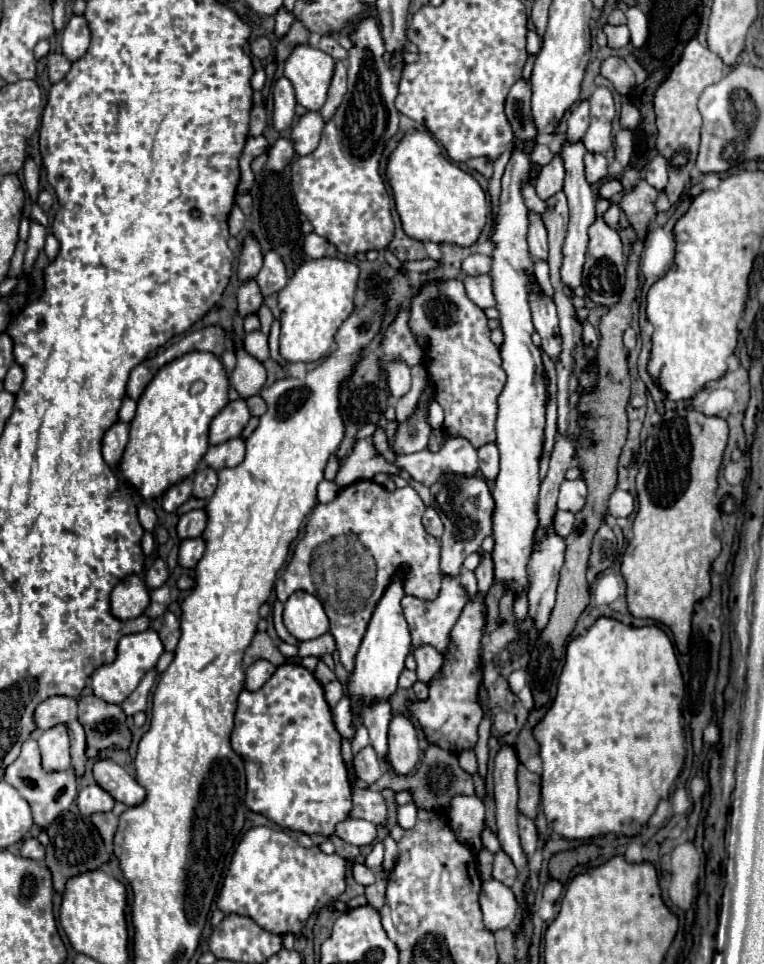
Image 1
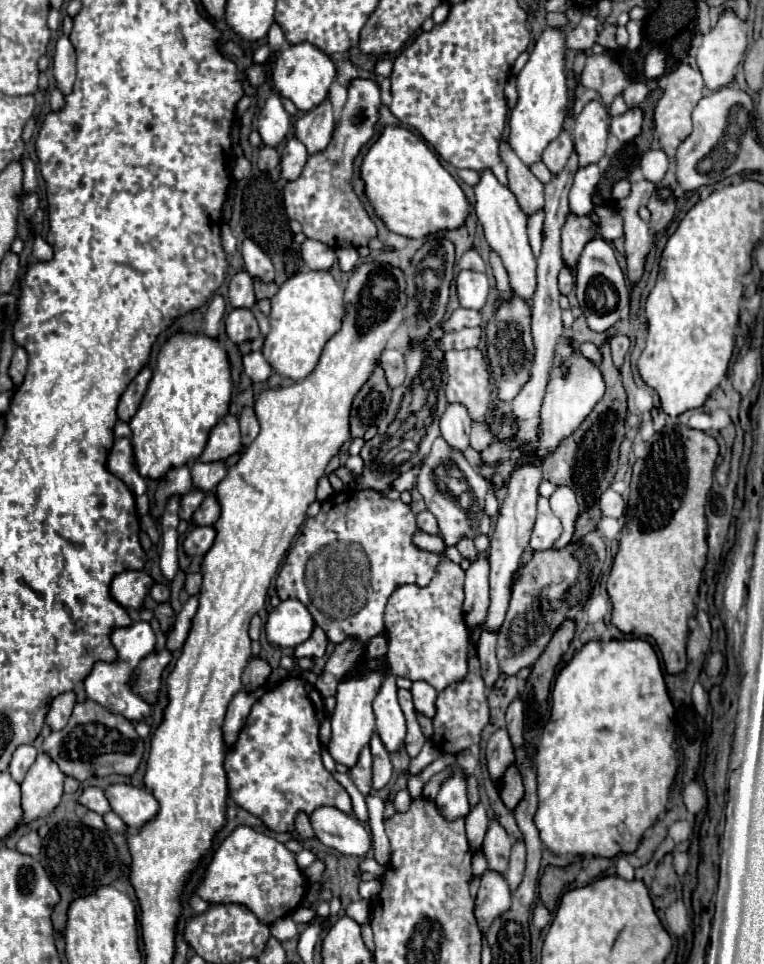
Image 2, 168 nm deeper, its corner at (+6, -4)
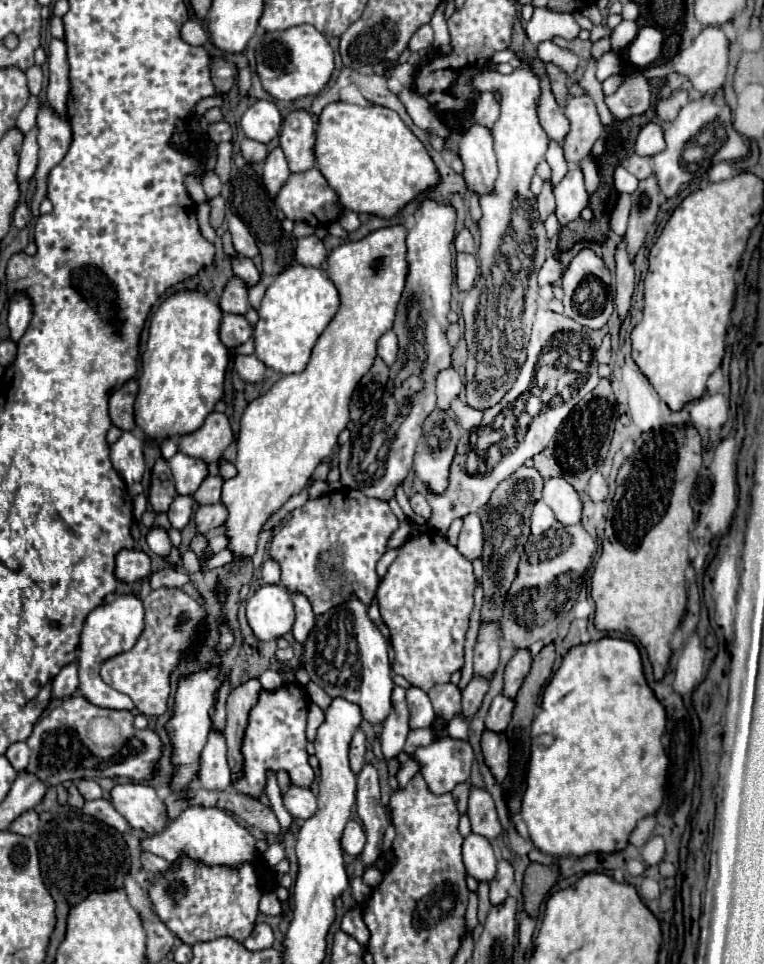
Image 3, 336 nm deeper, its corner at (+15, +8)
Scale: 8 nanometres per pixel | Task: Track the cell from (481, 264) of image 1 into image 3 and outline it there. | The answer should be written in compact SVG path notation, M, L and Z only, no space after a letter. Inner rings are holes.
M463 228L457 236L455 236L455 248L457 252L467 252L467 254L477 254L477 248L475 248L475 242L473 242L473 236L467 228Z

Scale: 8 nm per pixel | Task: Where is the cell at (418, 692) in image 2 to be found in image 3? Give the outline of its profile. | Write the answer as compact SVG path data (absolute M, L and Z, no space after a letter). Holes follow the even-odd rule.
M409 688L407 690L407 704L409 704L409 726L411 730L417 728L431 728L433 720L435 720L435 712L431 706L431 700L427 696L427 692L423 692L421 688Z

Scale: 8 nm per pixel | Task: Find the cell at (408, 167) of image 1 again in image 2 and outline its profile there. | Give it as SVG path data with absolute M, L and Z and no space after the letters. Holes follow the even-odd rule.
M386 126L382 136L374 142L374 146L366 152L362 160L360 174L366 182L366 194L374 206L374 212L384 220L390 232L406 236L406 238L426 238L430 234L438 234L442 230L456 230L464 226L470 210L470 202L460 188L460 184L446 172L440 164L438 156L424 142L422 136L410 132L400 126Z

